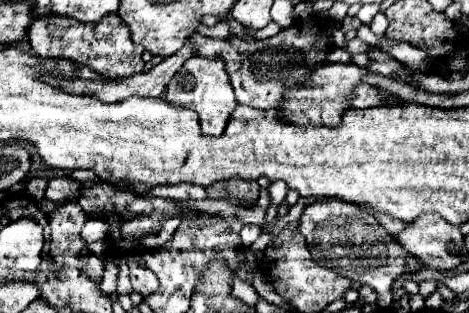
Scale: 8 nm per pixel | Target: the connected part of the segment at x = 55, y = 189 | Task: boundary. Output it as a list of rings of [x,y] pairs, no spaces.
[[[53,178],[49,180],[49,186],[45,190],[45,198],[53,200],[53,202],[65,202],[71,198],[77,198],[81,190],[81,182],[73,180],[73,178]]]

